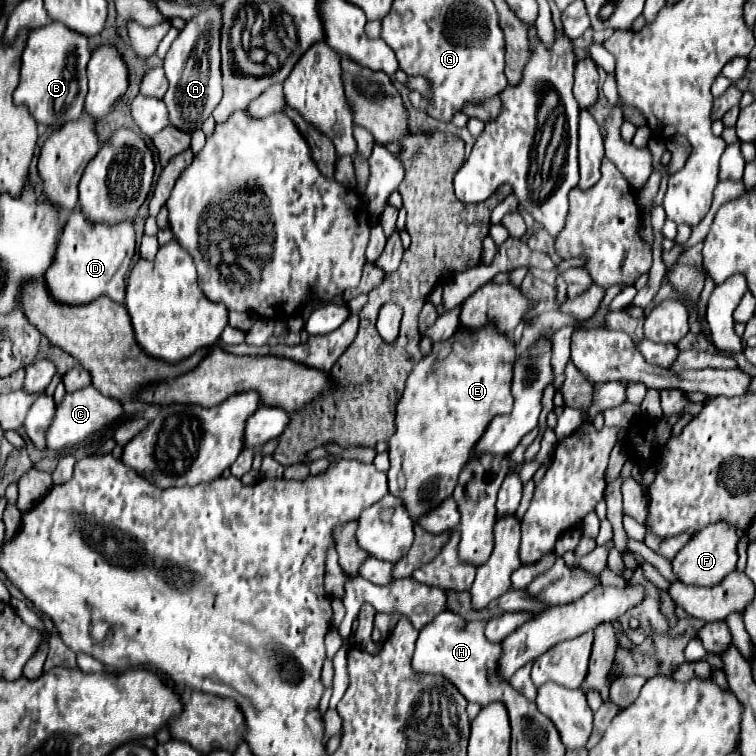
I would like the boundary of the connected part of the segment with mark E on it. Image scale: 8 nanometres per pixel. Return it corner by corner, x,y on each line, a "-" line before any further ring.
483,327
473,333
457,333
445,343
435,343
433,351
411,371
395,411
387,479
389,493
403,501
415,523
433,507
439,507
437,503
451,497
461,469
471,459
491,419
511,411
513,363
513,341
495,331
495,327

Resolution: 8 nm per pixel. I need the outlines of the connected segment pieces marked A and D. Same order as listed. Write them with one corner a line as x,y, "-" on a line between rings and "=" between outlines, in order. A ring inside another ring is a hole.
213,5
207,11
201,11
201,15
193,15
193,19
187,21
185,29
179,33
179,37
173,41
167,57
165,57
165,75
169,79
169,89
163,97
169,119
173,127
179,127
177,115
189,115
187,111
199,113
199,123
213,113
217,103
221,101
221,53
219,53
219,41
221,41
221,7
=
75,207
63,227
57,243
57,255
45,273
49,293
69,305
89,303
101,295
111,297
117,303
125,301
125,275
135,253
135,227
133,219
119,221
115,225
89,221
79,207

